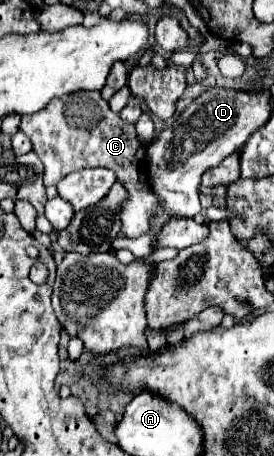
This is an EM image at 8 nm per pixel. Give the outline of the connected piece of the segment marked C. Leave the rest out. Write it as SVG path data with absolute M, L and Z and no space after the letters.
M55 98L37 114L27 114L21 117L19 129L33 142L33 152L41 158L45 166L45 186L57 184L69 172L81 168L109 168L117 174L117 180L127 184L131 194L129 202L123 204L121 210L121 230L129 238L137 238L145 234L151 226L151 220L159 210L159 196L149 188L149 176L145 170L145 148L137 138L135 124L123 122L121 116L109 108L103 110L101 120L97 122L67 122L67 100Z

